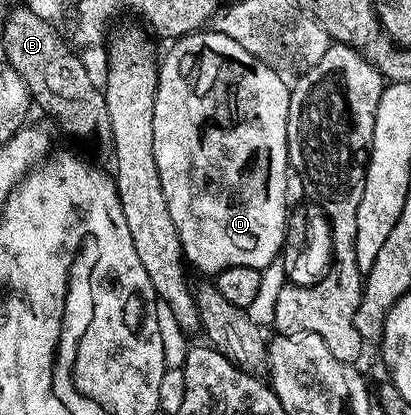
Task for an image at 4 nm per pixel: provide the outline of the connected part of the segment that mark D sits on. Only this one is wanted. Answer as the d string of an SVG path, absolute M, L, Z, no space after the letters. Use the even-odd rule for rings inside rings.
M198 29L191 35L182 35L180 40L172 44L173 51L169 51L159 63L157 72L157 100L155 101L155 117L153 118L153 144L157 154L157 168L159 181L165 186L167 209L173 211L173 220L181 233L181 253L188 262L206 271L206 276L216 276L223 267L255 267L264 269L270 260L278 258L277 243L284 244L285 239L285 210L287 204L284 191L285 159L287 163L287 136L285 133L285 117L287 114L287 87L277 83L279 76L263 61L256 59L239 41L231 41L220 29Z

